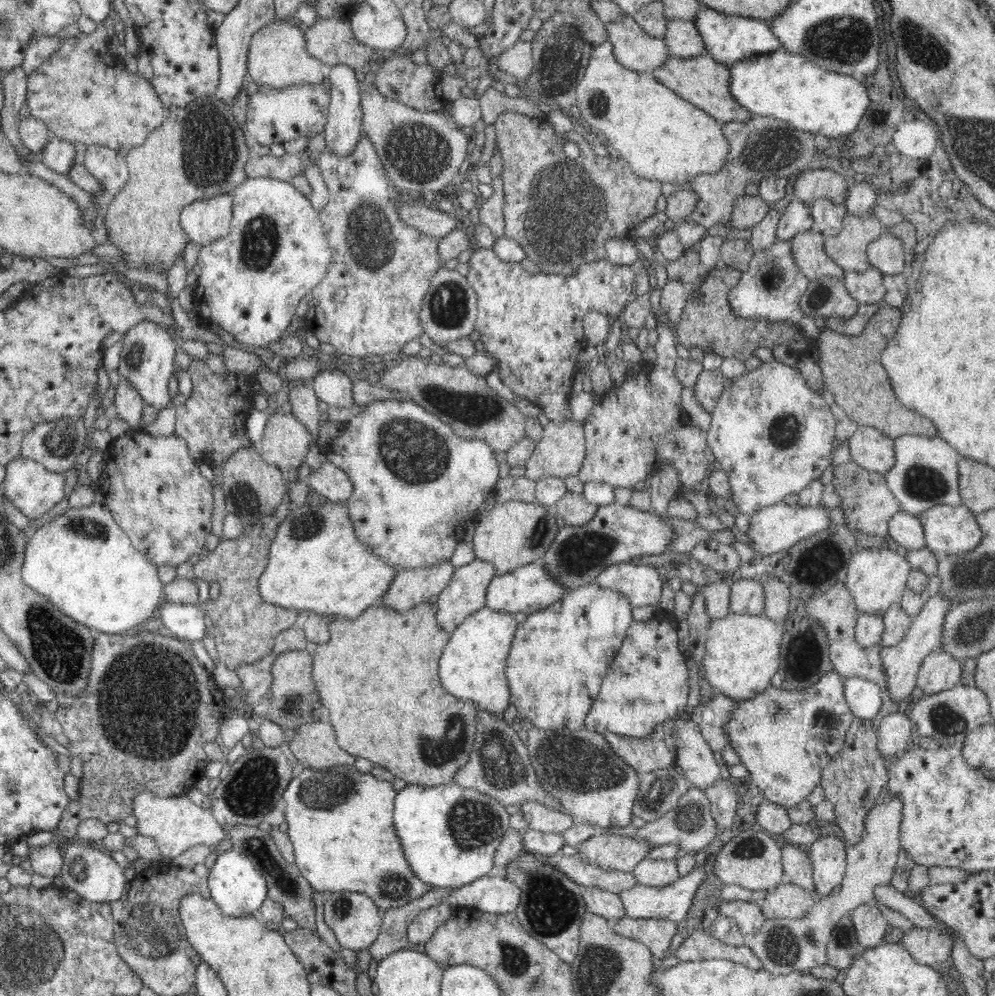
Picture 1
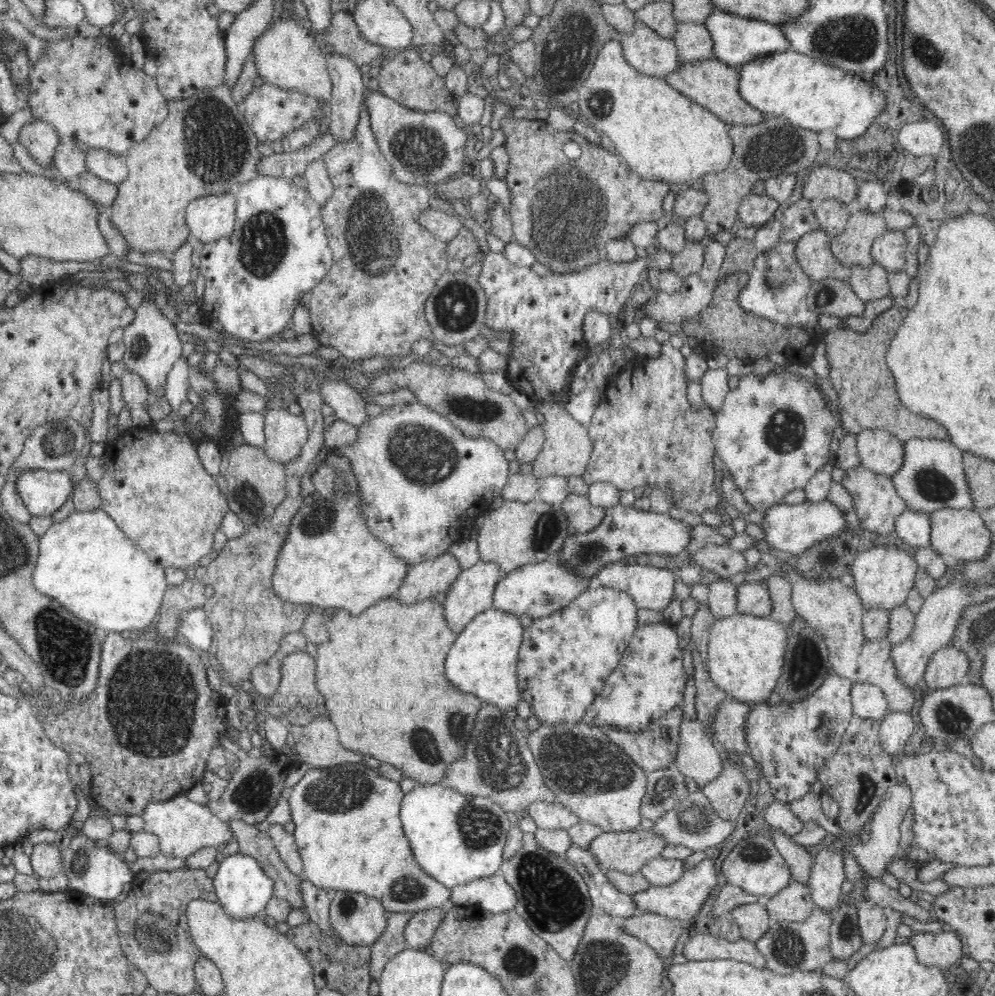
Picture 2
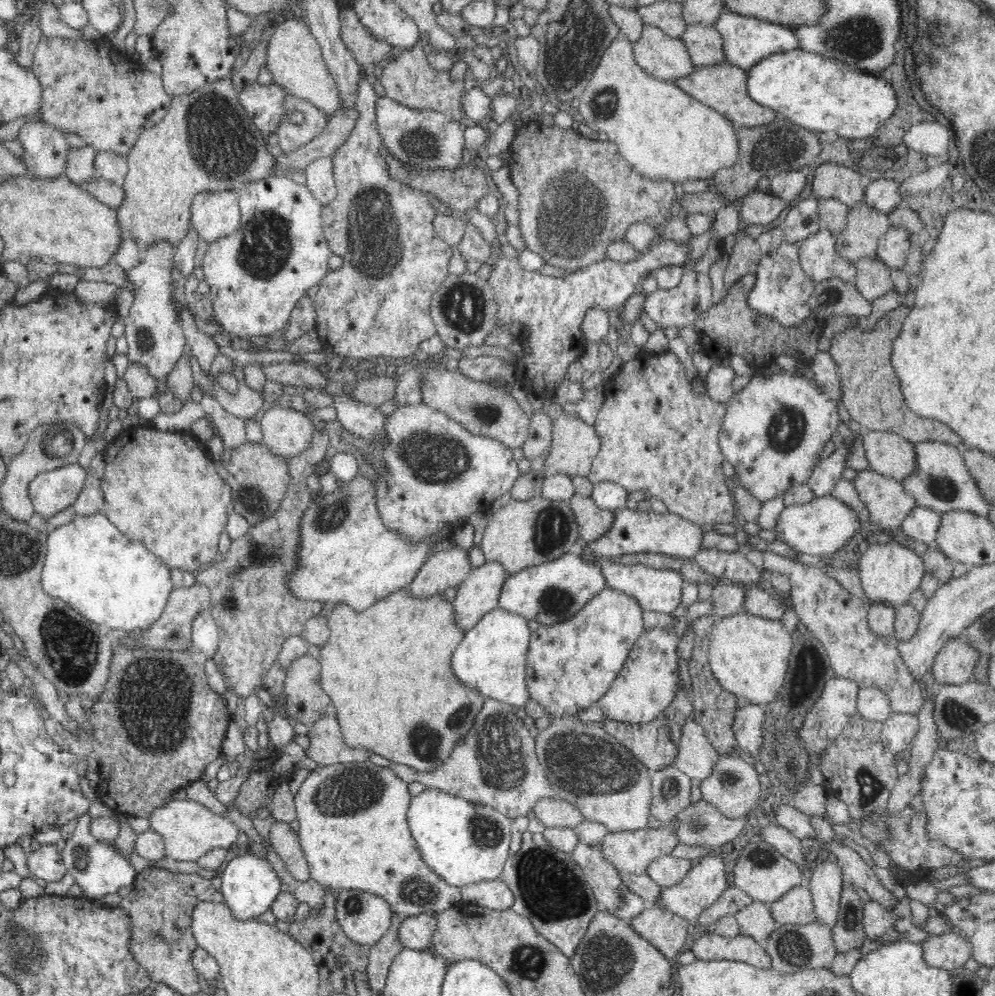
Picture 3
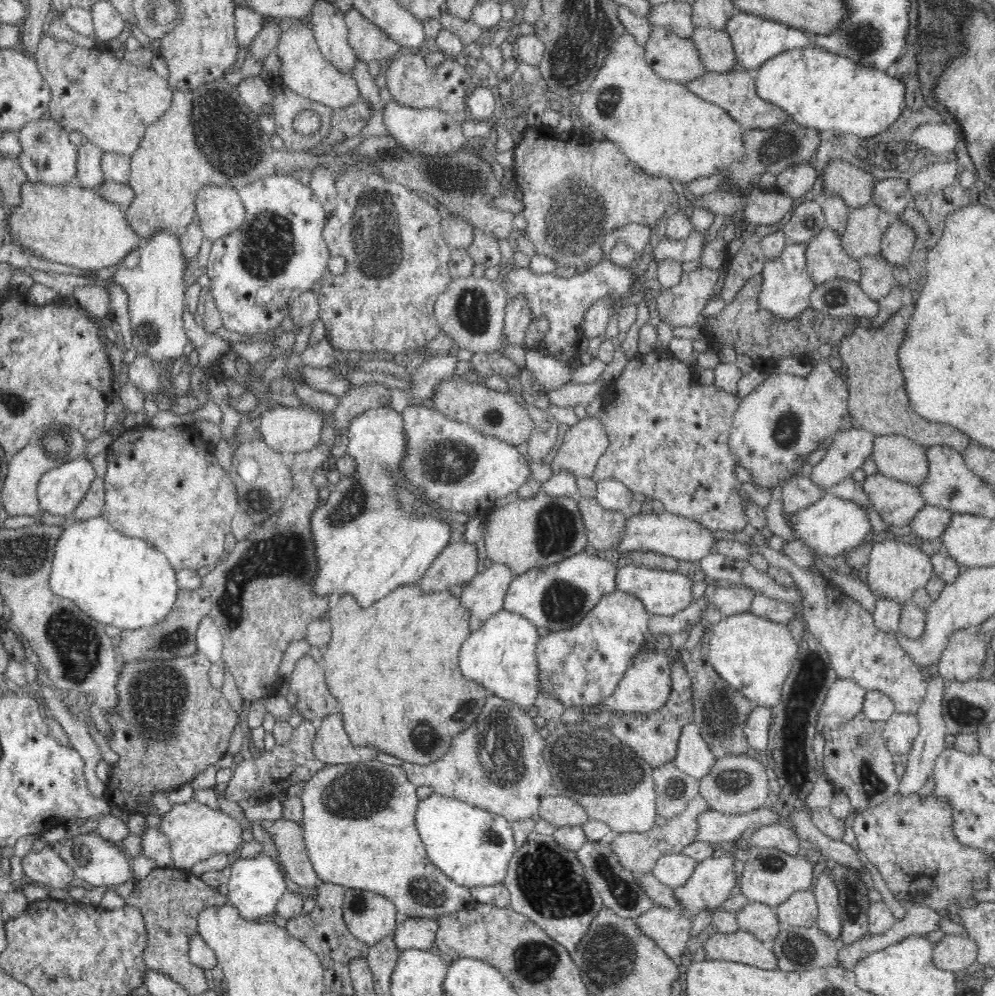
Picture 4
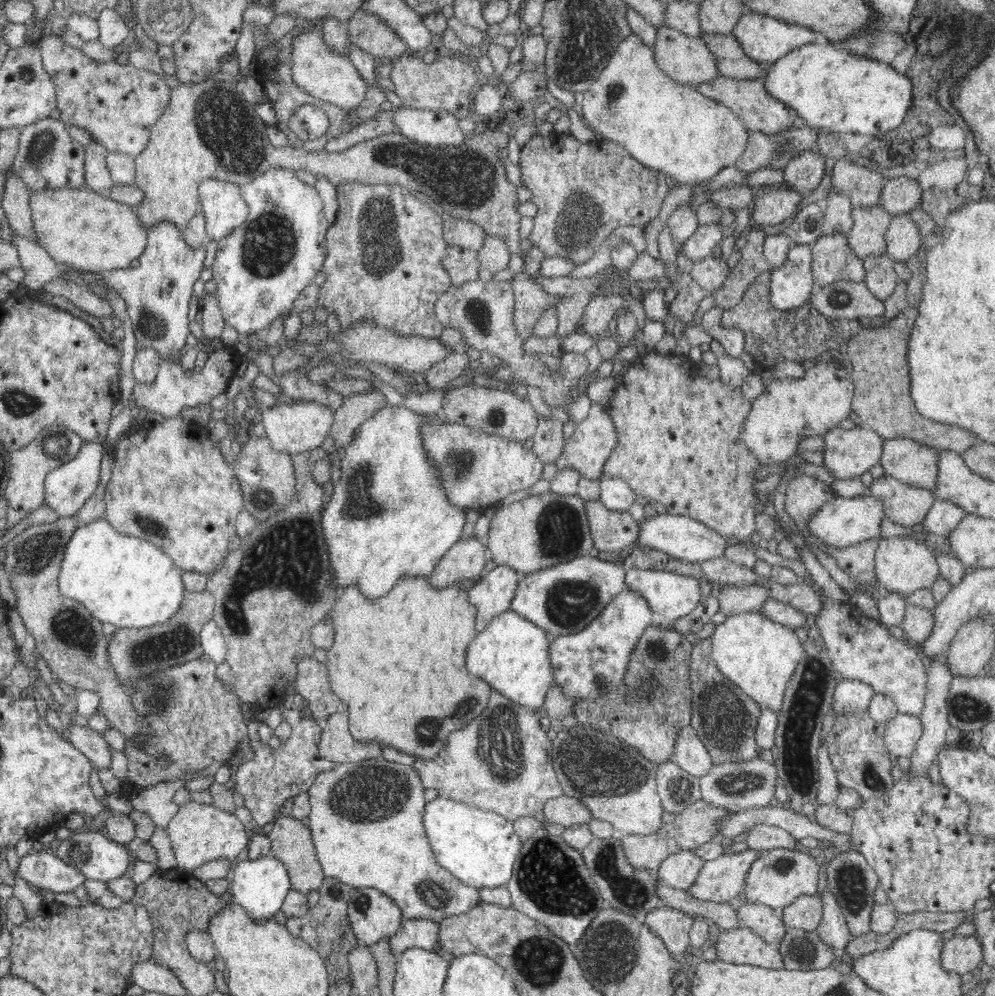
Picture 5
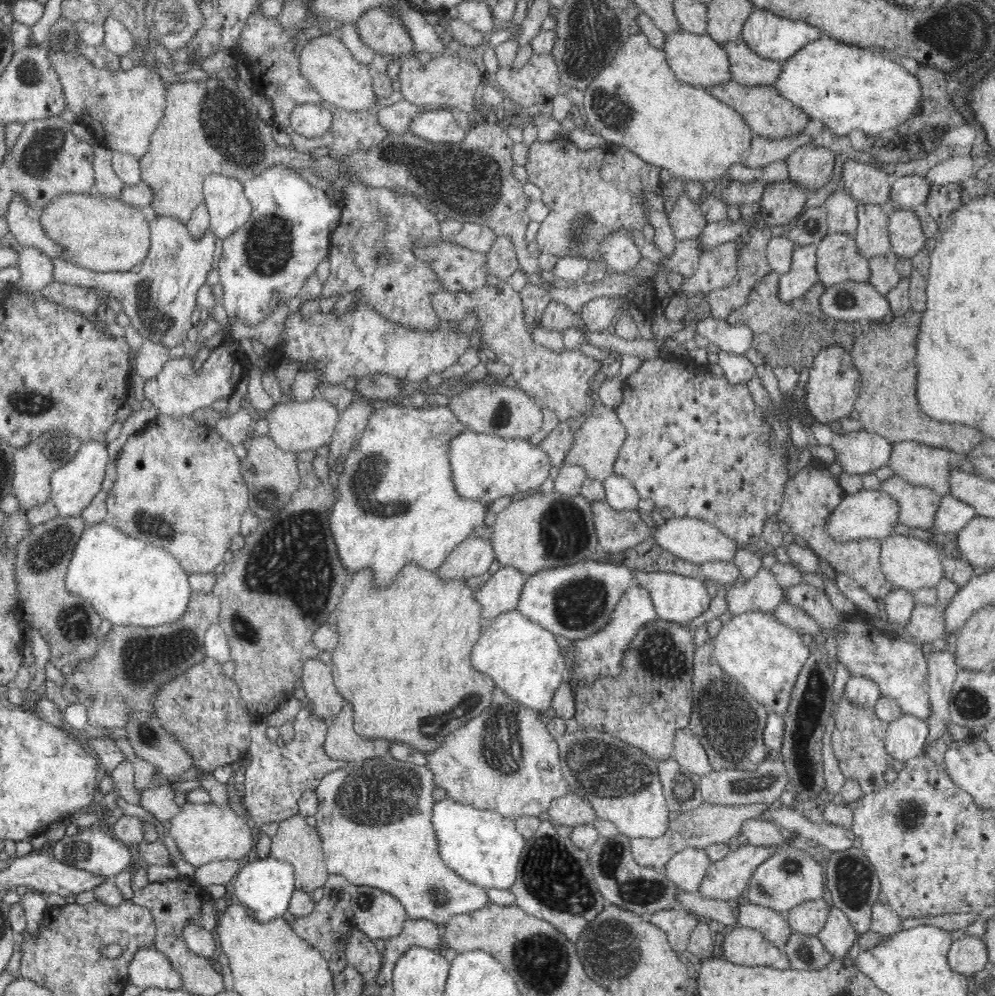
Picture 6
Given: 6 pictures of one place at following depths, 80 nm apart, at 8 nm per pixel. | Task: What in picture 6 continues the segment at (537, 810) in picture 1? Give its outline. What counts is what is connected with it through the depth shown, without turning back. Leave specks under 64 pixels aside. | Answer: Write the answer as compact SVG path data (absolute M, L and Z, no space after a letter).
M572 792L553 799L547 808L549 820L555 825L578 826L590 824L597 819L591 802Z

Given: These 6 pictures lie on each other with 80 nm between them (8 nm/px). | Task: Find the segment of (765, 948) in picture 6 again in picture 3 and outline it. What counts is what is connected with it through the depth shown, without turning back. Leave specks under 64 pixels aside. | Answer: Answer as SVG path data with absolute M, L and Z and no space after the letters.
M740 933L734 938L707 934L693 942L691 951L702 961L730 960L744 962L758 969L772 969L772 960L767 956L764 944Z

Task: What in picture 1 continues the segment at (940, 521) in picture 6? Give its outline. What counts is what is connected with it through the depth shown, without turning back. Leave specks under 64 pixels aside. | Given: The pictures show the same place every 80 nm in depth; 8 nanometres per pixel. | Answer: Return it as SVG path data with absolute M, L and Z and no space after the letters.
M898 512L889 523L888 534L907 551L927 547L924 527L918 515Z

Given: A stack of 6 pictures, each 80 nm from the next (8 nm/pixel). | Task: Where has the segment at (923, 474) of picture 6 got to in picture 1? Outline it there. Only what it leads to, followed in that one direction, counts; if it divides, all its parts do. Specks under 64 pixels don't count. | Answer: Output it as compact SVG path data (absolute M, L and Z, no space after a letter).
M859 425L848 441L852 460L860 465L862 469L874 473L886 474L892 469L894 462L896 462L896 455L894 455L894 439L886 436L878 425L874 427L871 425Z

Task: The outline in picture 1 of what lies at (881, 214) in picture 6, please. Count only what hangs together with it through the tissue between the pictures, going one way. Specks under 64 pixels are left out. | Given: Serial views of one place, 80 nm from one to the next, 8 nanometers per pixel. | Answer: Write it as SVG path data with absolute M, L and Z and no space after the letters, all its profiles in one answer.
M847 213L843 218L840 234L825 237L824 249L838 266L845 270L864 272L869 267L866 248L882 233L883 223L879 217Z

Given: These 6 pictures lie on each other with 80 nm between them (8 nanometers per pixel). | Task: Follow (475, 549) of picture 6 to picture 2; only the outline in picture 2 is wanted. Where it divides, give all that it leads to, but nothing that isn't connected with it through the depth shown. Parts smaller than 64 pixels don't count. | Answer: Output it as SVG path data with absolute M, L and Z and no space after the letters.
M450 553L410 565L394 596L407 606L426 601L435 594L447 592L462 570L458 559Z

